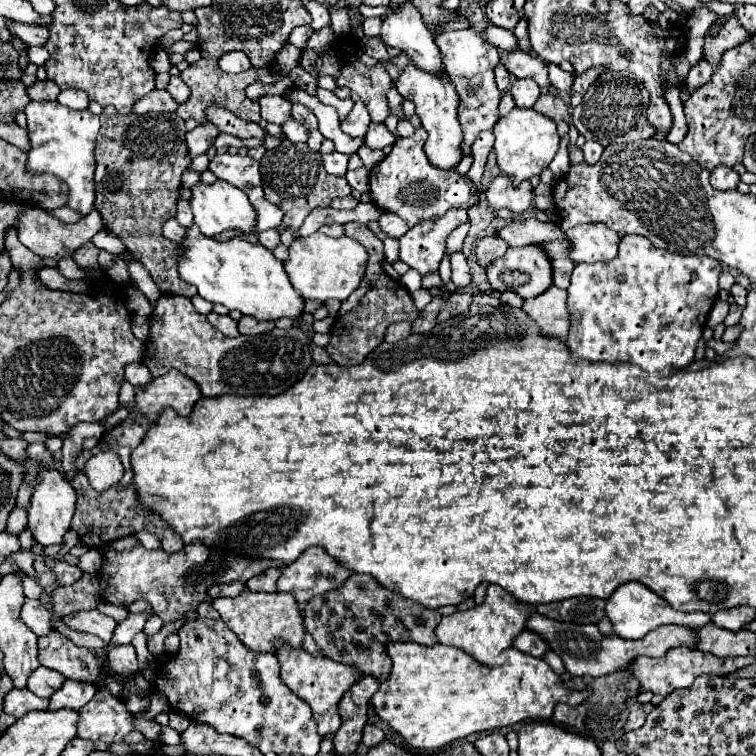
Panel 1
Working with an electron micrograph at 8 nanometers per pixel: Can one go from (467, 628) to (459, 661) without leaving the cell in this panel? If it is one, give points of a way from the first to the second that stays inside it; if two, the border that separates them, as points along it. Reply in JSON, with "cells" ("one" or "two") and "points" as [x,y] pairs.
{"cells":"two","points":[[437,642],[442,645],[458,647],[464,653],[471,655],[480,665],[491,668],[501,666],[504,662],[503,652],[513,646]]}

